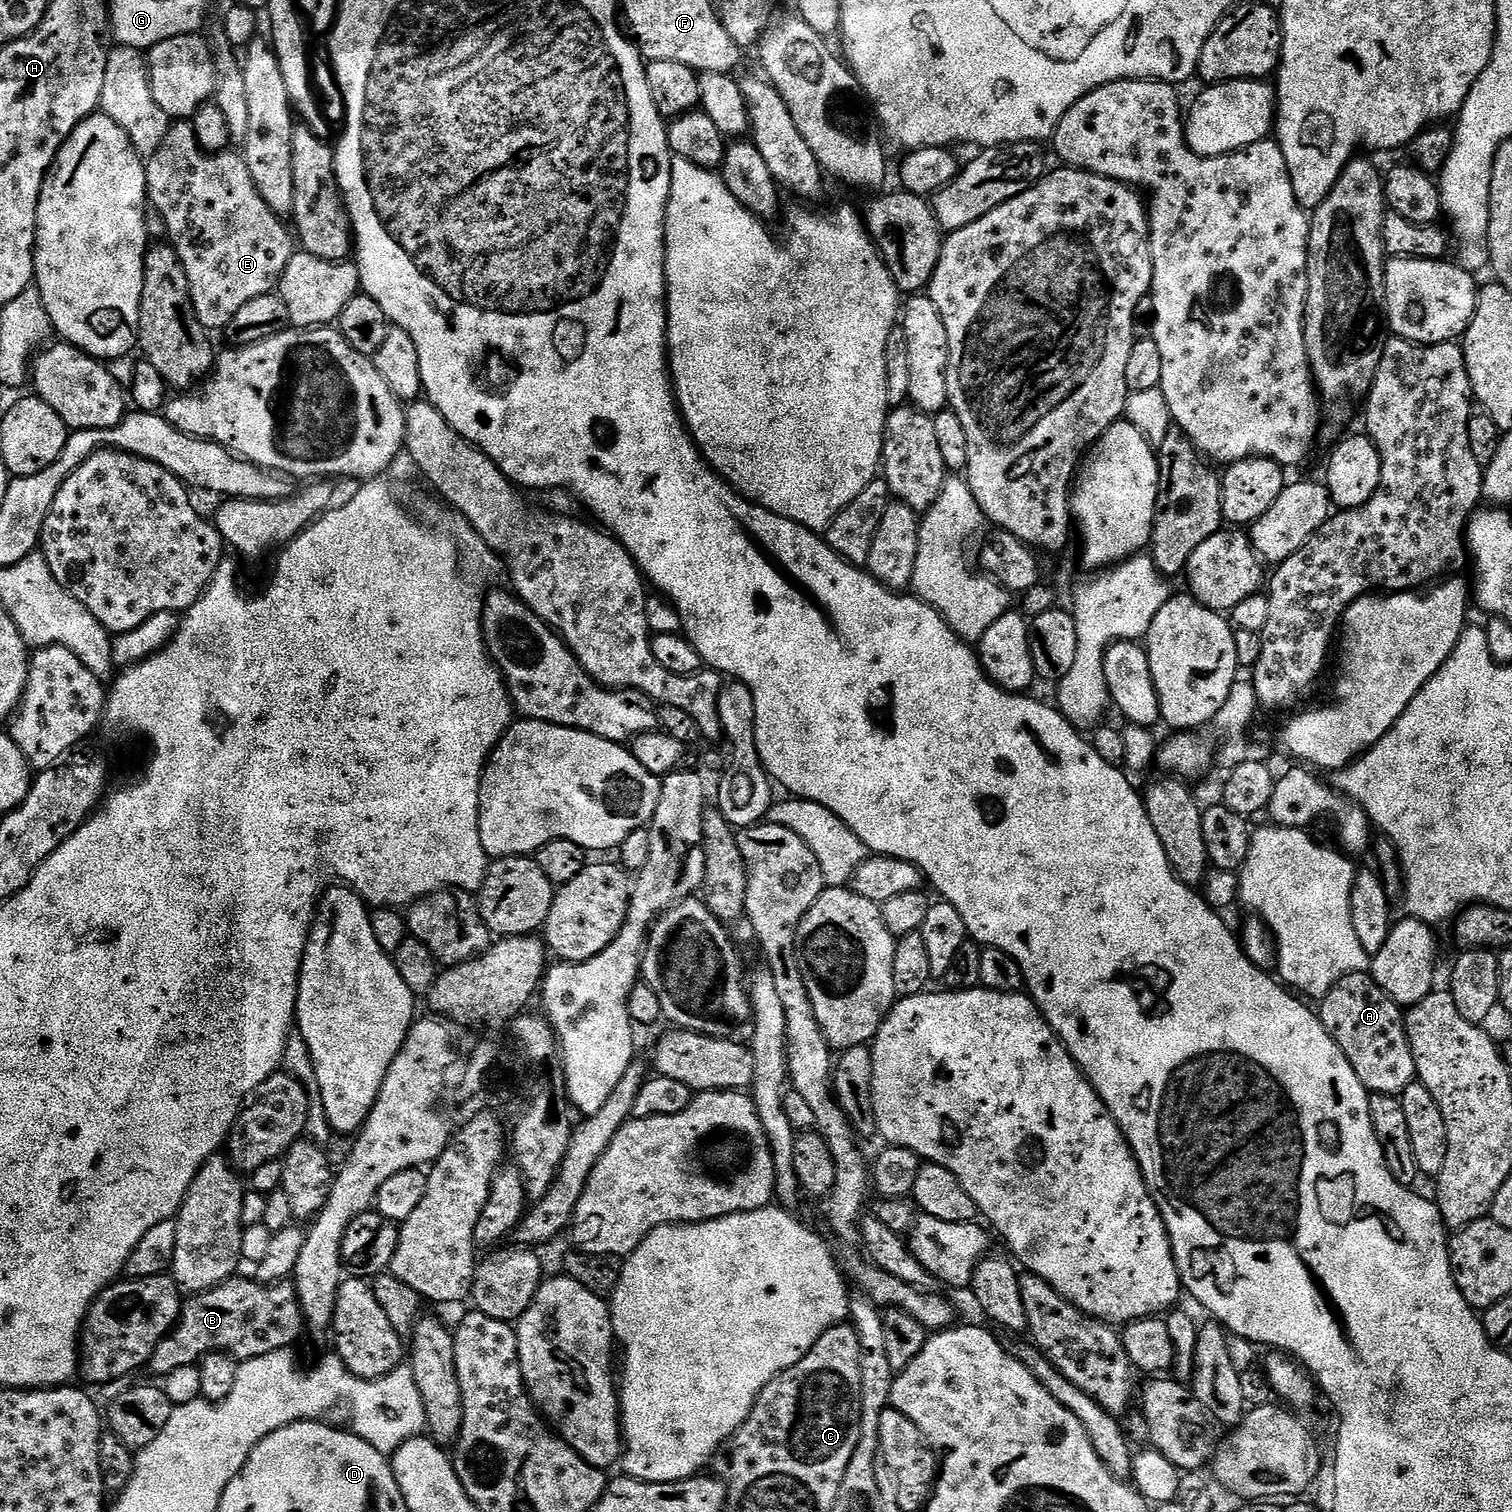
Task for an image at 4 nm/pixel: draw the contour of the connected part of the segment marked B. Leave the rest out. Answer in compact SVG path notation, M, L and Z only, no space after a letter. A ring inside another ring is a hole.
M233 1278L209 1292L191 1297L168 1337L154 1350L150 1369L157 1378L174 1374L180 1366L199 1365L211 1352L226 1352L237 1361L258 1358L274 1350L292 1348L306 1325L300 1309L296 1285L292 1282L261 1284L255 1278Z

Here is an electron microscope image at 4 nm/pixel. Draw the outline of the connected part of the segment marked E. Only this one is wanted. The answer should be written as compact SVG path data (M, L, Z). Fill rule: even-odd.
M176 122L169 127L168 137L162 146L158 146L156 153L146 160L151 207L156 207L157 214L164 219L164 228L168 231L167 243L178 254L186 270L186 282L190 282L190 298L198 314L198 322L209 330L227 329L230 318L234 318L246 302L273 291L294 254L294 236L289 225L287 228L281 216L270 210L266 198L262 198L258 186L254 186L254 178L250 178L243 155L235 151L202 152L194 138L191 123Z

